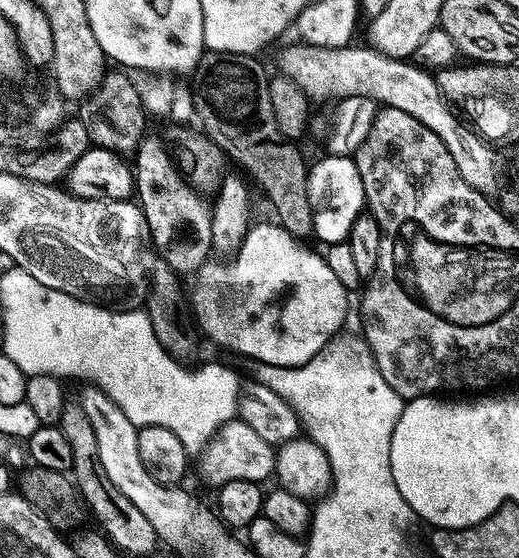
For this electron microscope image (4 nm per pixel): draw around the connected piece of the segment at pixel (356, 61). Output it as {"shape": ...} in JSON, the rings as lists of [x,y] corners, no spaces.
{"shape":[[[303,42],[295,43],[288,44],[281,50],[278,72],[302,89],[309,101],[339,102],[346,98],[370,98],[377,106],[402,110],[402,114],[418,118],[422,126],[434,130],[434,134],[438,134],[438,138],[446,142],[446,150],[450,150],[450,154],[455,156],[462,178],[466,178],[466,182],[470,182],[470,186],[474,186],[479,192],[491,193],[491,188],[500,176],[496,169],[496,152],[492,149],[495,147],[477,135],[471,127],[468,129],[452,113],[453,105],[440,91],[435,75],[427,67],[408,60],[395,60],[371,46],[327,48]]]}

